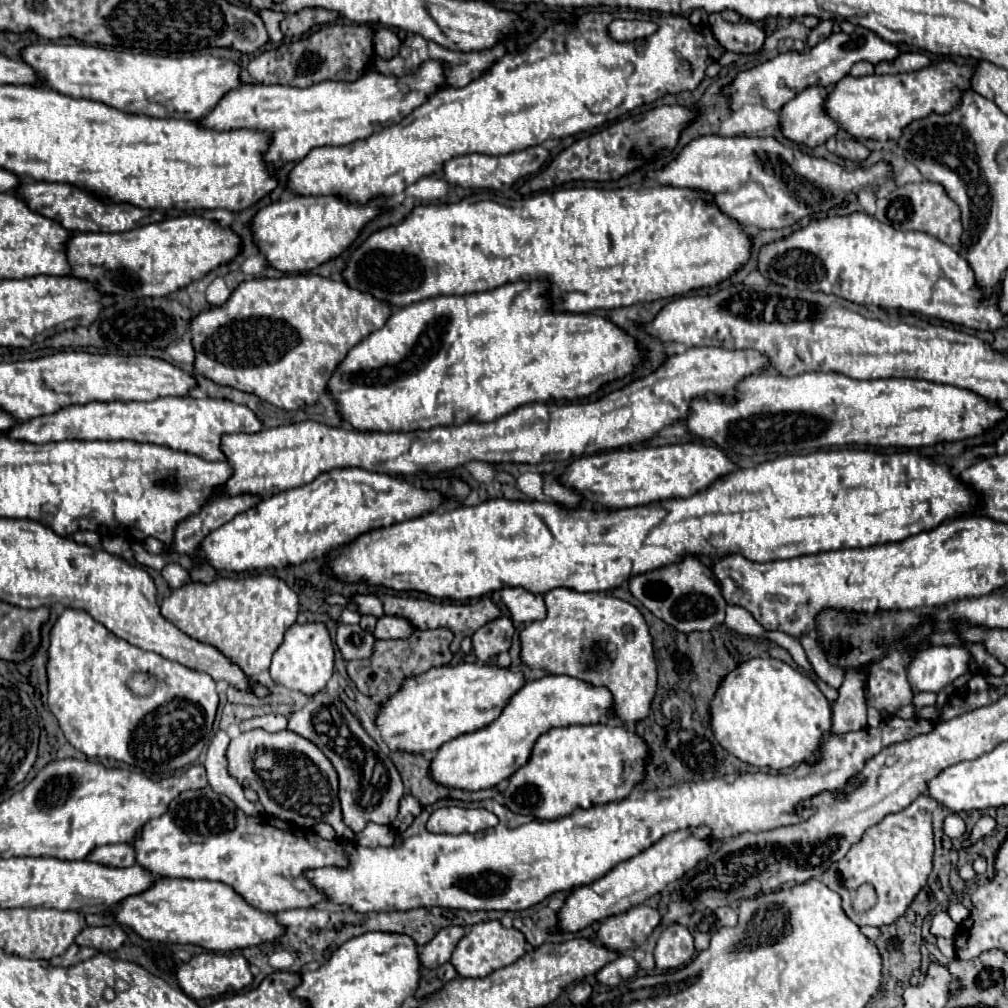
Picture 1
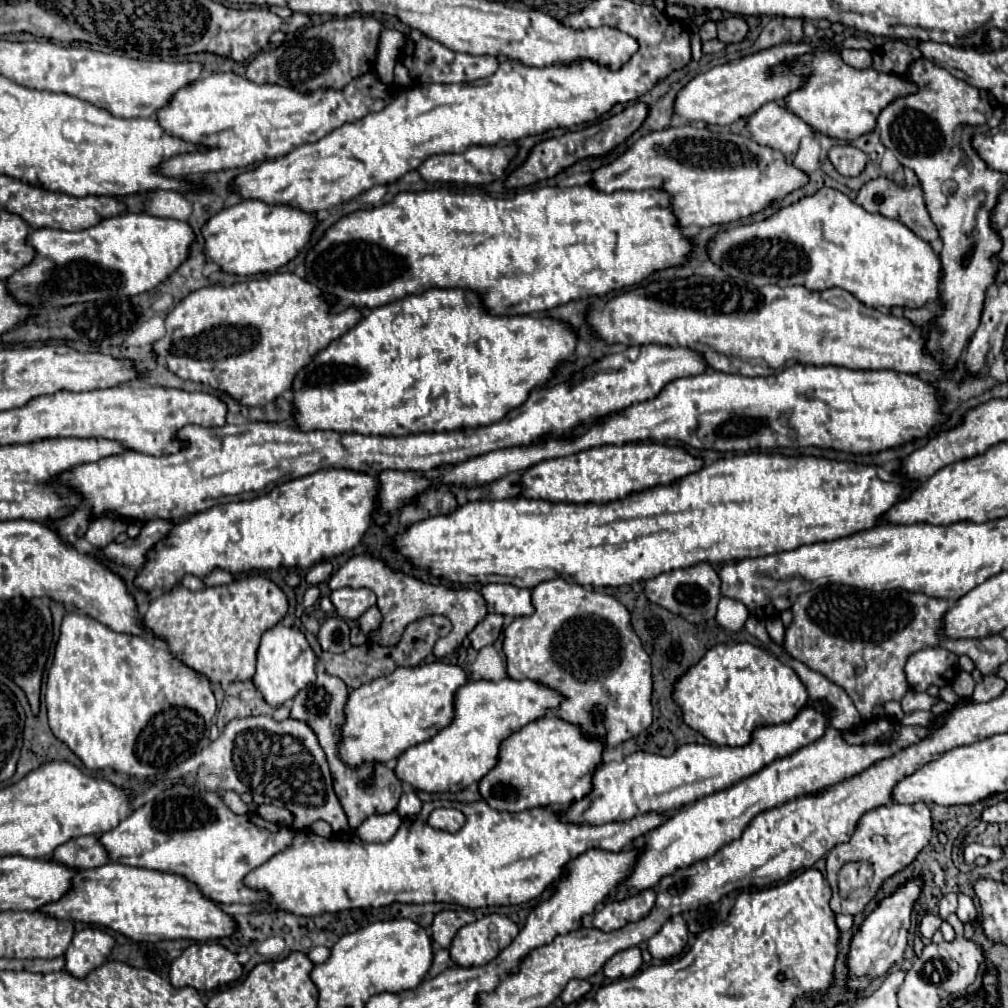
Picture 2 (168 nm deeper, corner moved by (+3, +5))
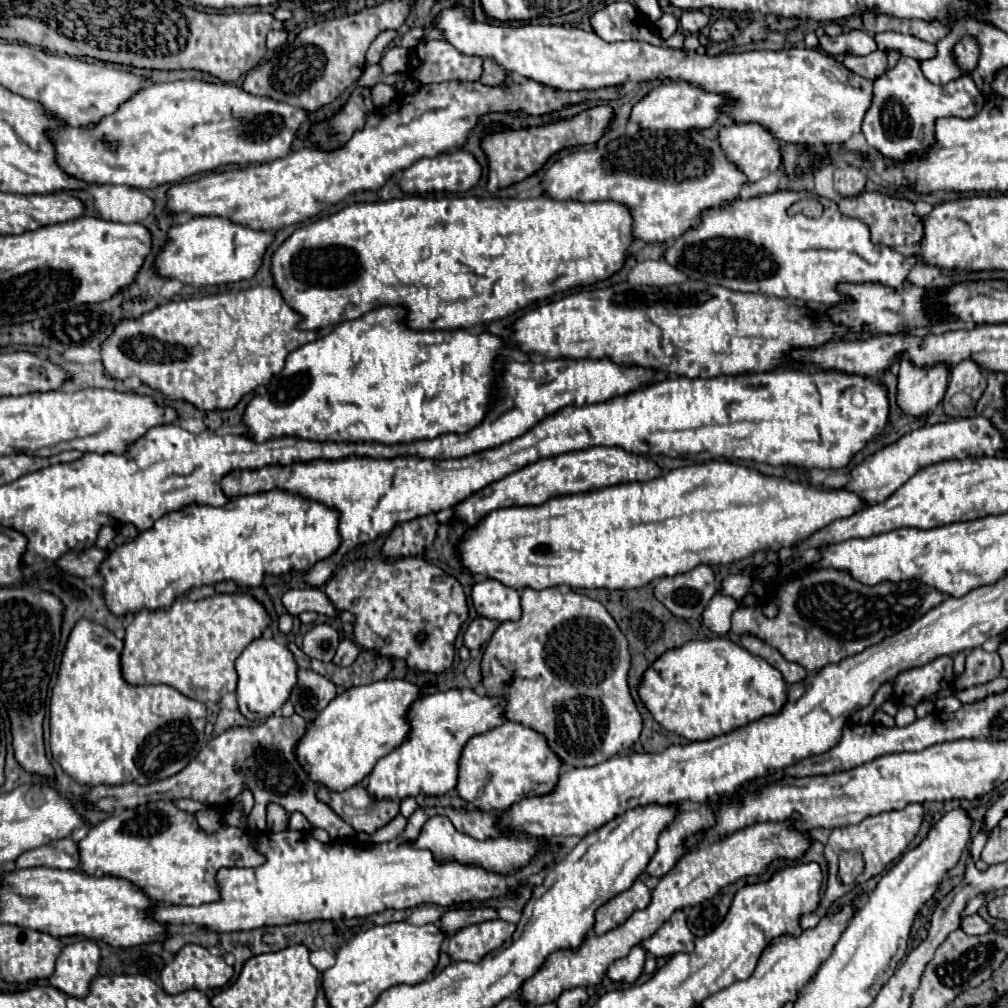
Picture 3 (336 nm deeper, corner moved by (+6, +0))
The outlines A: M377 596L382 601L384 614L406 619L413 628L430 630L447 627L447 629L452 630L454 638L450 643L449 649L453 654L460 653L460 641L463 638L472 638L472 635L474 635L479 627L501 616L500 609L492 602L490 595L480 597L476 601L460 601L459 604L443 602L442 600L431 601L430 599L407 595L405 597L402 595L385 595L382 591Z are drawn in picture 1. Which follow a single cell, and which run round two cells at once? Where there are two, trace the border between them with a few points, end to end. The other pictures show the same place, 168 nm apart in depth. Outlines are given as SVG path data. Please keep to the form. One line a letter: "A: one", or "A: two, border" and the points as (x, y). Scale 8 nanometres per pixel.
A: one

